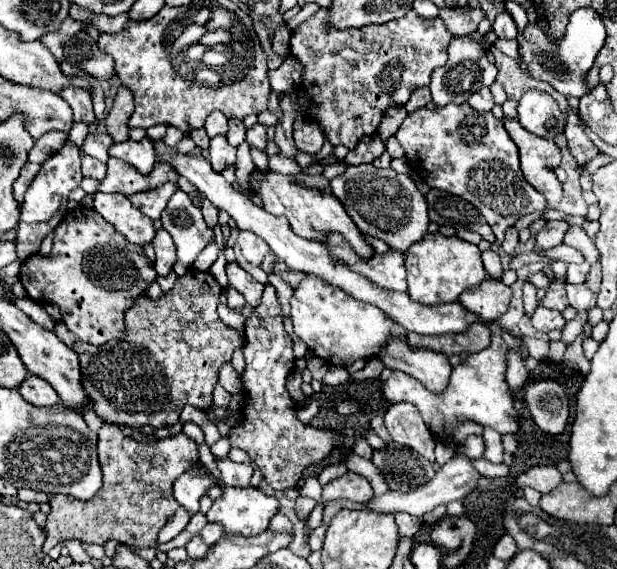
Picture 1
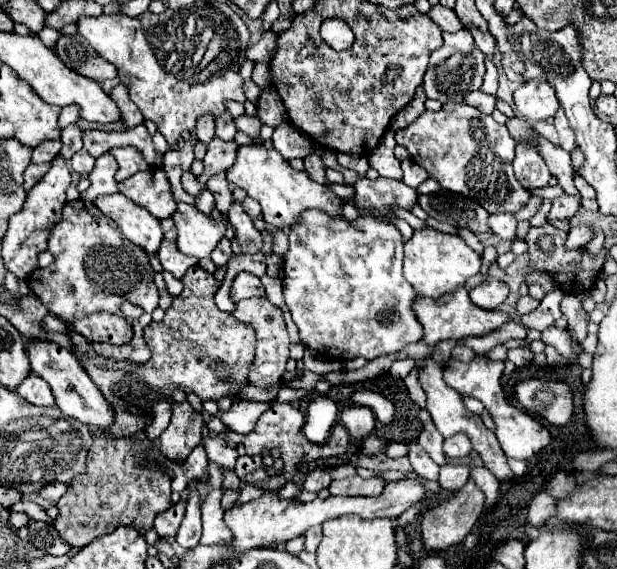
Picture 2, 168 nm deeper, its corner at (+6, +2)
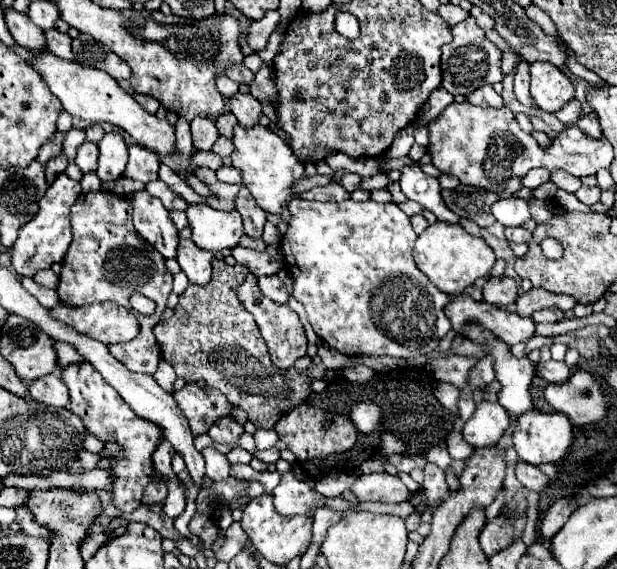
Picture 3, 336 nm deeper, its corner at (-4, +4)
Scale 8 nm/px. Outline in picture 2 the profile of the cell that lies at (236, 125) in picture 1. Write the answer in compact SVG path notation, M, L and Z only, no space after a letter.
M224 112L222 116L216 118L216 136L228 142L228 140L234 140L234 134L236 134L234 118L228 112Z

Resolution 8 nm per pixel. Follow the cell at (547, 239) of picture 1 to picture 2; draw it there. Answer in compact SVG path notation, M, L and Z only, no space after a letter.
M562 194L560 198L554 198L554 200L552 200L550 214L548 214L548 220L572 218L572 216L578 212L580 202L582 202L580 196L568 196L568 194Z

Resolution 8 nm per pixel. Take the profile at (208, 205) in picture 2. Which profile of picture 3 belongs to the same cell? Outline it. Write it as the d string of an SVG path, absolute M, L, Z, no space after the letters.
M218 138L216 140L216 144L212 146L212 150L218 154L218 156L222 156L224 160L228 160L230 156L232 156L232 152L234 152L234 146L232 146L232 140L230 138Z

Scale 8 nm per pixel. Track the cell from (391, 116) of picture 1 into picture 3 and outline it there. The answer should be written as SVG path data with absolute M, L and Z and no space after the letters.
M418 162L404 166L400 170L400 186L402 192L406 194L408 200L414 200L418 204L422 204L426 210L430 210L440 222L448 222L448 224L460 224L460 216L456 216L454 212L450 212L440 196L440 184L438 178L426 176L420 168Z

